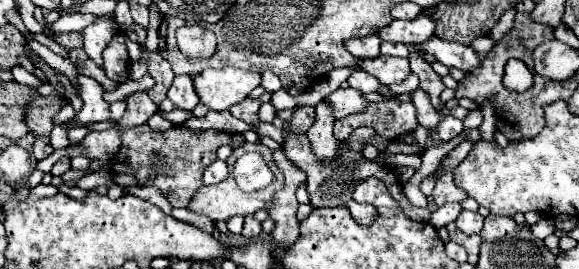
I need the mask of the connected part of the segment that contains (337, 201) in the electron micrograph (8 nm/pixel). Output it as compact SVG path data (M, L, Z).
M360 127L356 129L346 141L340 141L340 151L338 151L338 157L328 161L328 163L322 163L320 159L316 159L316 153L312 151L312 145L308 141L308 135L306 133L290 133L286 135L284 139L284 151L288 155L290 161L294 161L306 175L308 175L308 195L310 195L310 203L312 207L344 207L348 201L352 201L352 193L354 193L354 187L358 185L358 181L366 179L366 177L376 177L376 179L382 179L386 183L386 187L390 189L390 193L394 195L394 199L398 199L398 203L402 207L408 207L410 201L406 199L396 175L392 169L388 169L386 165L380 165L376 161L370 161L364 157L362 149L368 145L370 137L376 135L372 131L372 127Z

